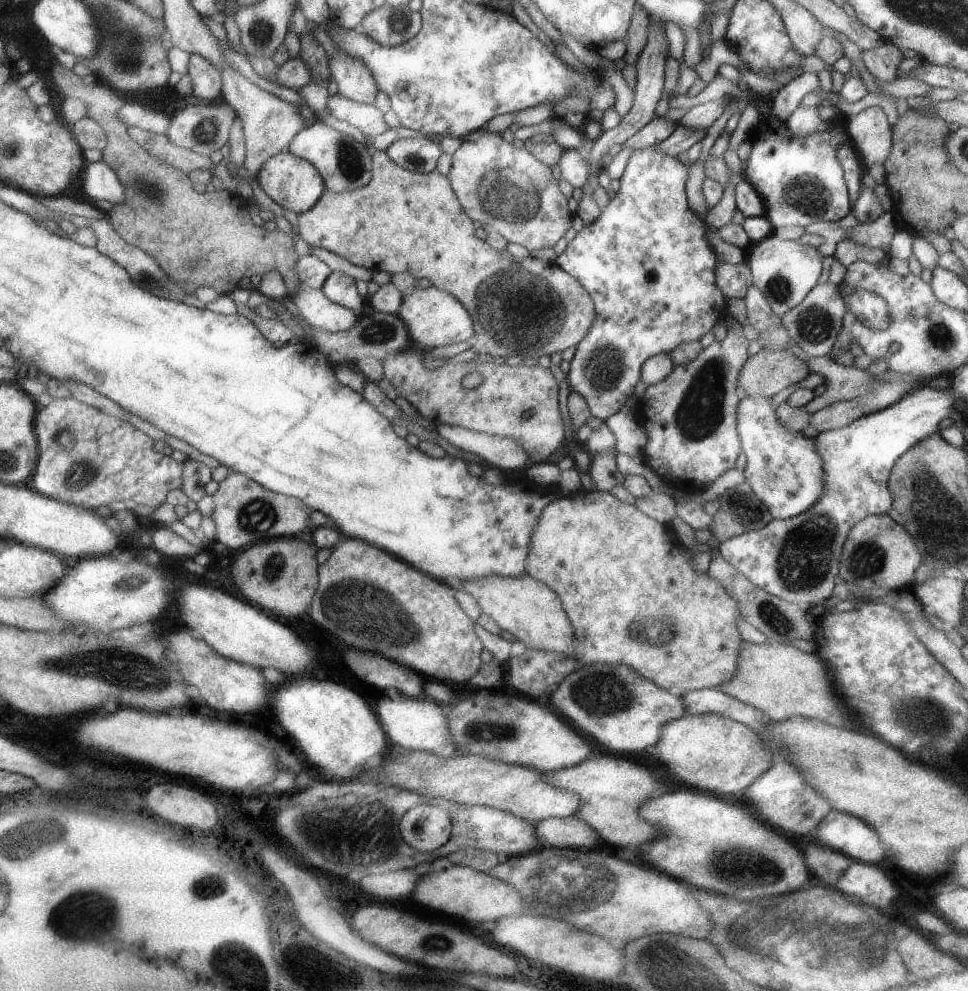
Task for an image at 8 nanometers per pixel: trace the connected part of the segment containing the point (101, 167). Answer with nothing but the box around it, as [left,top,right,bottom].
[83,161,127,205]

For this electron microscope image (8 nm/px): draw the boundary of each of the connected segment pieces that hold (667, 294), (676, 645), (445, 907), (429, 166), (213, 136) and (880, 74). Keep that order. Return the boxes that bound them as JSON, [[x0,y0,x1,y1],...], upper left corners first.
[[556,147,728,421],[526,489,743,695],[409,865,527,922],[386,138,444,173],[166,102,238,157],[861,42,904,83]]

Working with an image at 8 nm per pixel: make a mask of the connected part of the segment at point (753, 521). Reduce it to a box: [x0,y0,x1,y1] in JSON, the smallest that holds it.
[717,481,773,531]

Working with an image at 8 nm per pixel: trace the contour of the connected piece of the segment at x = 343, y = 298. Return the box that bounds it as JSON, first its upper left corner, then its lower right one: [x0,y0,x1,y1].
[322,271,365,316]

